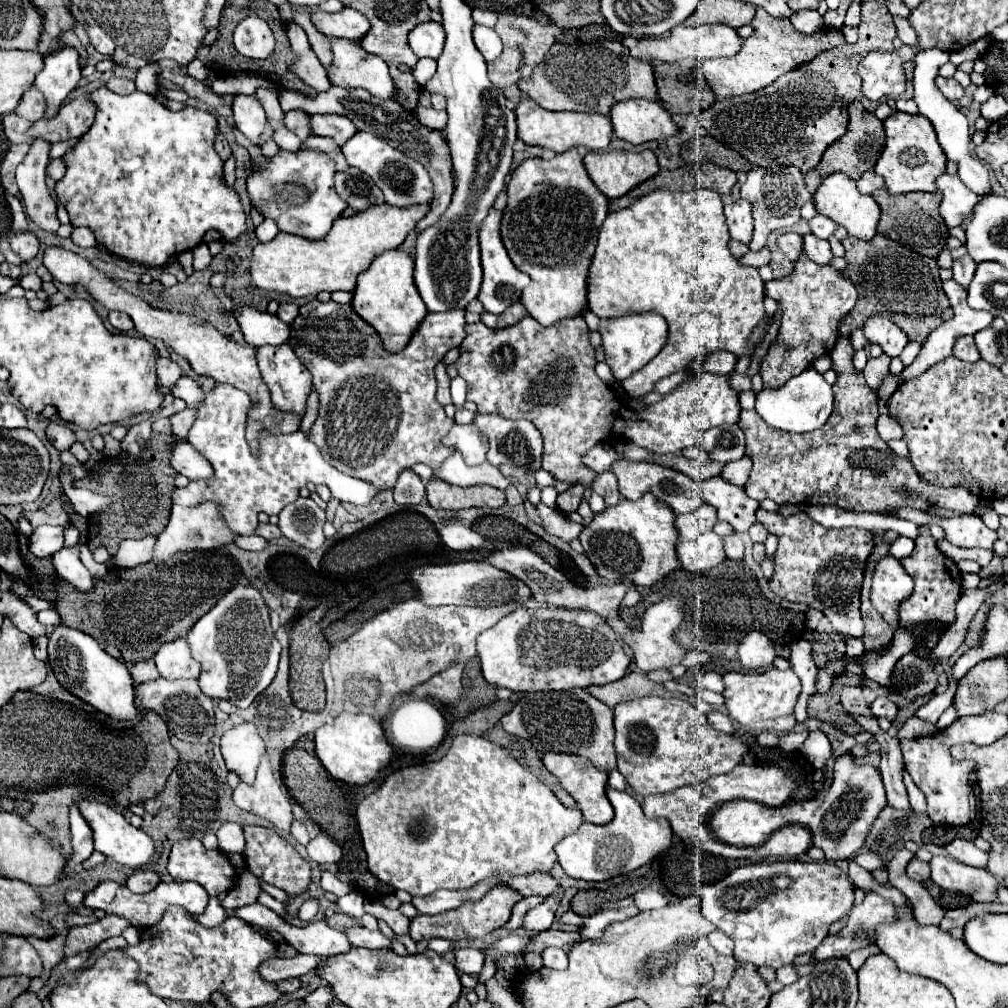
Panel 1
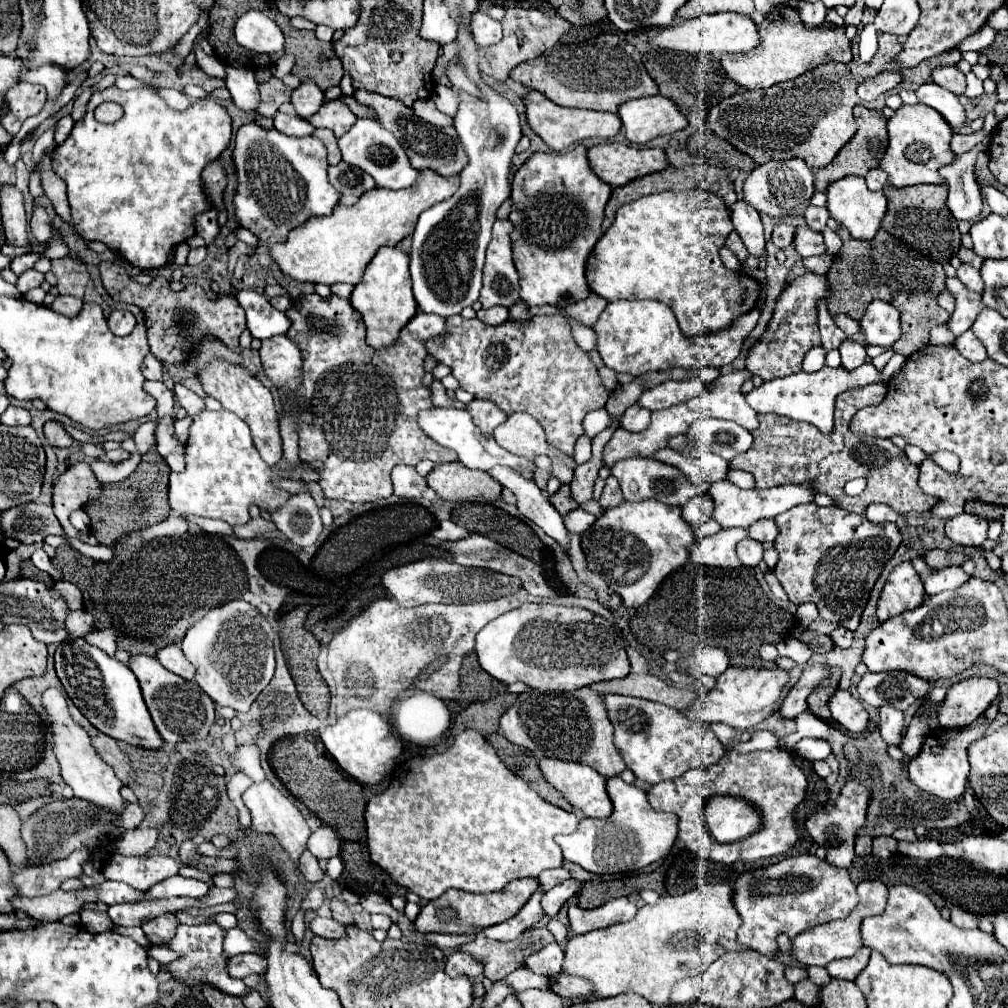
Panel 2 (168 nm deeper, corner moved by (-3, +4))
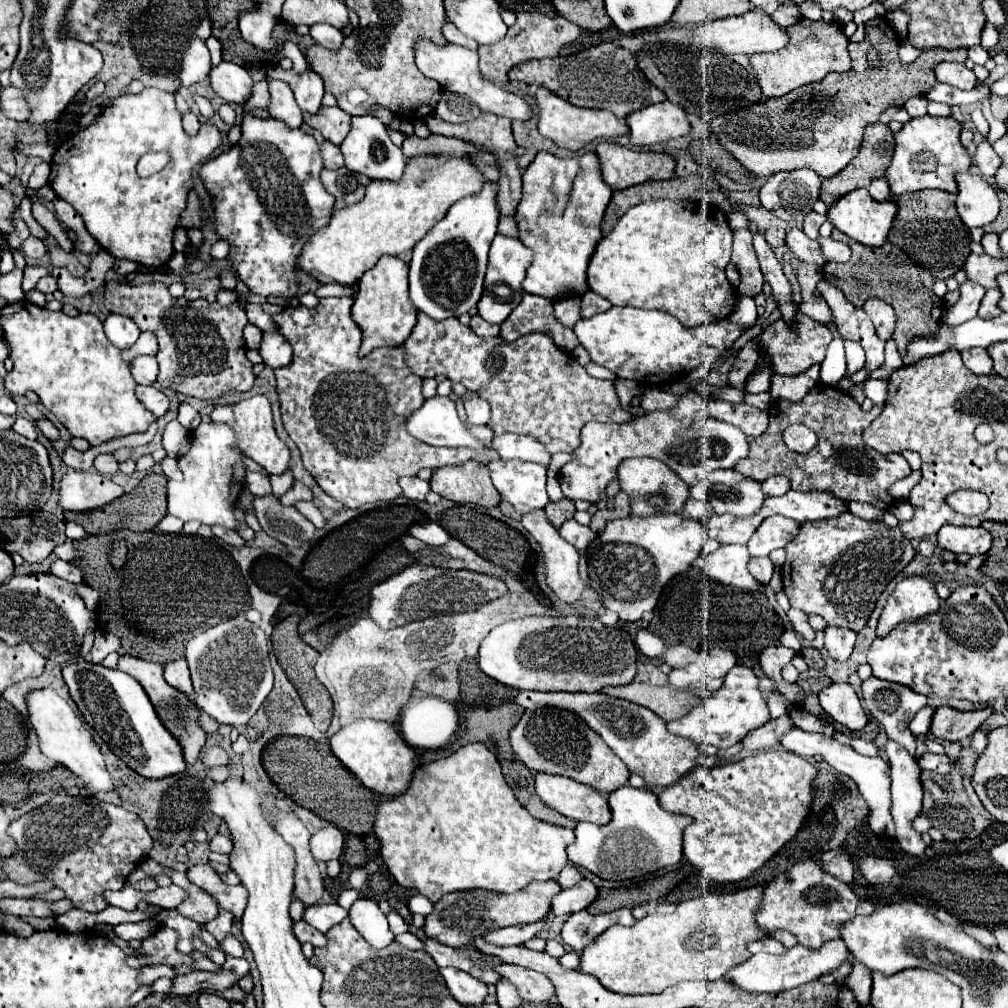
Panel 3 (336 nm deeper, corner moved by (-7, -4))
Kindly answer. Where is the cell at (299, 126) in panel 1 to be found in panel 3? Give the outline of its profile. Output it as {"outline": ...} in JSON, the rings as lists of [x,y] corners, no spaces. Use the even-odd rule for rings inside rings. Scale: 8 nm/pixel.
{"outline":[[[274,67],[274,69],[268,69],[270,77],[272,73],[280,73],[278,77],[282,81],[288,81],[292,91],[294,91],[294,97],[296,97],[296,103],[302,111],[306,113],[318,113],[320,105],[322,105],[322,97],[324,97],[324,85],[322,85],[322,77],[318,73],[314,73],[312,69],[308,69],[306,73],[302,75],[294,75],[294,71],[284,71],[280,67]]]}

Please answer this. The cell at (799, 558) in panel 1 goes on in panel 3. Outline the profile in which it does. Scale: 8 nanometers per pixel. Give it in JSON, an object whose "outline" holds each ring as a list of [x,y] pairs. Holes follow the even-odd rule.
{"outline":[[[842,513],[838,517],[822,521],[806,521],[800,525],[798,537],[786,545],[786,563],[782,565],[784,593],[790,605],[802,609],[804,613],[820,615],[828,625],[838,625],[860,633],[874,611],[874,605],[886,585],[908,565],[914,557],[914,547],[898,527],[890,529],[880,521],[864,521],[852,513]]]}

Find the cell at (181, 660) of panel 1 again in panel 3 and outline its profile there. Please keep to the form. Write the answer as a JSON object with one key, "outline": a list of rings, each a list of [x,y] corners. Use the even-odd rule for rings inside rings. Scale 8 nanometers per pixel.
{"outline":[[[176,659],[176,661],[170,661],[164,665],[164,679],[180,689],[182,693],[186,695],[192,695],[192,679],[190,679],[190,671],[188,671],[188,665],[184,659]]]}

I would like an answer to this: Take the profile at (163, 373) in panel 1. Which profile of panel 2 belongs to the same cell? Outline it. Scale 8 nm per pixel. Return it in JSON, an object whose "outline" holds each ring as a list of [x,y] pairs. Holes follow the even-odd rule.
{"outline":[[[148,353],[148,355],[144,357],[144,363],[142,363],[142,373],[144,373],[146,379],[162,379],[164,365],[158,363],[158,359],[156,359],[152,353]]]}

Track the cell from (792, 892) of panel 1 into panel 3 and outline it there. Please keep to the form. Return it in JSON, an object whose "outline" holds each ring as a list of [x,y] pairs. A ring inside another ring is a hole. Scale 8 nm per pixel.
{"outline":[[[808,859],[796,863],[792,869],[780,873],[772,883],[766,885],[756,913],[756,921],[758,927],[768,935],[778,929],[784,929],[790,931],[800,945],[818,949],[824,941],[838,937],[838,927],[842,927],[846,921],[850,921],[850,917],[854,917],[856,905],[858,897],[846,883],[828,875],[818,863]]]}

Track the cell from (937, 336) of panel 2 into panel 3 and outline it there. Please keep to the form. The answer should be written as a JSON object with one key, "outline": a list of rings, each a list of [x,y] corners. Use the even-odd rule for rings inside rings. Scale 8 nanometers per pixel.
{"outline":[[[966,281],[960,285],[960,299],[954,307],[946,309],[946,313],[942,315],[942,323],[946,325],[962,325],[970,319],[976,317],[976,311],[980,307],[980,301],[986,293],[986,289],[982,289],[982,285],[974,285],[974,281]]]}

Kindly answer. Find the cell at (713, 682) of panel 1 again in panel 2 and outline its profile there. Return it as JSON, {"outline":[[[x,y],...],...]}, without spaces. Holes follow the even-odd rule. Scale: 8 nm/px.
{"outline":[[[700,647],[694,655],[690,655],[690,661],[710,677],[718,677],[728,667],[728,655],[720,647]]]}

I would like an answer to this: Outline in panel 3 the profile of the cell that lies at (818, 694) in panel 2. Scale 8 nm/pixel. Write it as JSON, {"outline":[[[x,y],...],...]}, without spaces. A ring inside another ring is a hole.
{"outline":[[[808,693],[808,695],[806,695],[804,709],[806,709],[806,711],[810,711],[812,715],[820,717],[820,719],[826,719],[826,713],[822,713],[822,707],[818,705],[818,695],[816,695],[816,693]]]}

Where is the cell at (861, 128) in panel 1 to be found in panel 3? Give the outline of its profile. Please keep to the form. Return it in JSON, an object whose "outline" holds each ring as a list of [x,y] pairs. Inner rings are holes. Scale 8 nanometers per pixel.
{"outline":[[[872,123],[866,125],[866,133],[864,133],[864,141],[862,141],[862,149],[860,153],[854,157],[854,161],[850,161],[850,165],[846,169],[842,169],[840,173],[836,173],[834,177],[822,179],[822,189],[820,189],[820,199],[830,207],[838,197],[858,189],[858,187],[868,187],[872,183],[872,179],[884,177],[890,159],[892,159],[892,147],[894,147],[894,137],[888,125],[884,123]]]}

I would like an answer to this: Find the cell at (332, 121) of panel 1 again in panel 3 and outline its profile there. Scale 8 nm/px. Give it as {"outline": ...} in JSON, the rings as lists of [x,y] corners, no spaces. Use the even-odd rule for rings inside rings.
{"outline":[[[320,107],[316,115],[304,113],[304,123],[312,129],[318,129],[324,135],[324,139],[332,141],[334,145],[340,145],[350,133],[352,115],[348,115],[340,107]]]}

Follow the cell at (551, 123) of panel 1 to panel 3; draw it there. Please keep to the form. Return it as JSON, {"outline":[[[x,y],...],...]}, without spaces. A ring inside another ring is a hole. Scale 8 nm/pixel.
{"outline":[[[538,87],[538,91],[536,91],[536,103],[538,103],[538,109],[540,109],[540,115],[538,115],[540,135],[552,139],[558,147],[564,147],[564,149],[570,149],[570,151],[578,151],[594,139],[616,139],[616,137],[628,133],[626,121],[618,119],[614,113],[600,111],[600,109],[574,107],[568,101],[560,99],[558,95],[554,95],[554,93],[550,93],[542,87]]]}

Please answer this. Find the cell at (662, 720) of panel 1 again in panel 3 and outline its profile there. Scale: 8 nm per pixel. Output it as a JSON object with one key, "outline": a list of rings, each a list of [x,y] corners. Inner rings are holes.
{"outline":[[[520,691],[516,703],[530,711],[542,705],[552,705],[578,713],[626,763],[630,773],[640,775],[648,787],[670,787],[678,783],[694,767],[698,767],[700,745],[696,741],[670,733],[666,729],[666,723],[656,713],[652,713],[642,705],[614,699],[604,693],[540,693],[540,691]]]}

